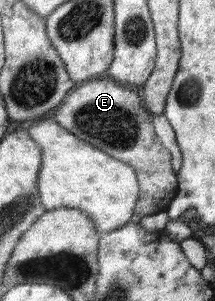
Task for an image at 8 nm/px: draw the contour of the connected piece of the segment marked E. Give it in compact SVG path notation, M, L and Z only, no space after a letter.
M101 77L90 80L88 83L76 85L56 108L56 113L50 115L56 123L59 123L66 131L76 137L102 149L104 153L126 162L136 172L139 183L138 199L134 208L136 215L152 215L164 211L175 196L178 187L177 174L171 166L172 156L168 149L156 136L152 125L152 115L143 105L141 97L135 87L122 85L114 80L106 80Z

